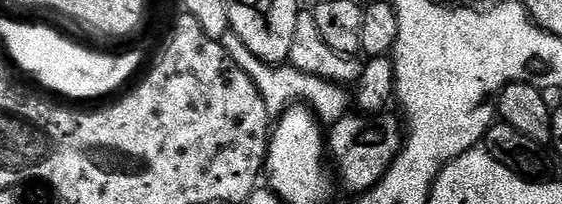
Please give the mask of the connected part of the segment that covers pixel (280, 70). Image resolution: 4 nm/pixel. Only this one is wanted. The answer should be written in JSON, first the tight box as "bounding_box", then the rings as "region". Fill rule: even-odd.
{"bounding_box":[222,31,352,123],"region":[[[228,31],[223,36],[222,43],[233,61],[241,66],[245,73],[257,83],[257,89],[261,91],[261,95],[265,99],[265,107],[273,115],[282,115],[286,109],[291,108],[296,103],[306,105],[323,123],[334,123],[352,112],[352,94],[350,92],[347,94],[343,90],[346,88],[342,84],[322,77],[314,77],[312,73],[307,73],[290,63],[281,65],[265,63],[257,55],[253,55],[253,51],[249,51],[249,47],[245,47],[245,43],[233,32]]]}

